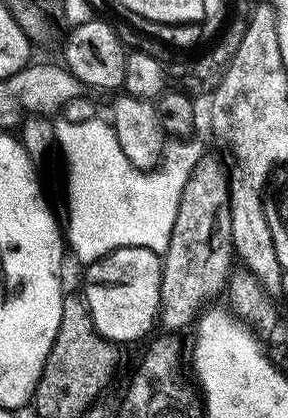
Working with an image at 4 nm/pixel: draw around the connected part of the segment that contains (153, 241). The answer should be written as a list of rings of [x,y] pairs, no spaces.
[[[98,117],[91,121],[61,121],[57,123],[57,146],[60,154],[65,155],[65,167],[69,170],[69,227],[67,223],[67,247],[75,258],[81,262],[81,265],[88,265],[95,262],[96,259],[104,259],[106,255],[112,251],[124,251],[134,247],[146,247],[158,253],[164,253],[169,247],[171,241],[171,229],[175,225],[175,213],[179,213],[179,201],[183,197],[183,185],[187,185],[187,181],[191,177],[191,173],[195,169],[195,165],[203,158],[203,150],[201,151],[201,143],[197,137],[190,137],[184,141],[173,141],[166,146],[164,156],[159,166],[151,171],[141,171],[135,165],[131,165],[131,161],[127,161],[127,157],[123,157],[123,149],[119,149],[119,137],[113,131],[112,122],[103,121],[104,118]]]

